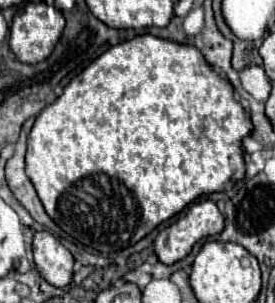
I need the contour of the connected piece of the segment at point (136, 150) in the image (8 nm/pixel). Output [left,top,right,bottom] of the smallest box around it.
[27,34,253,254]

